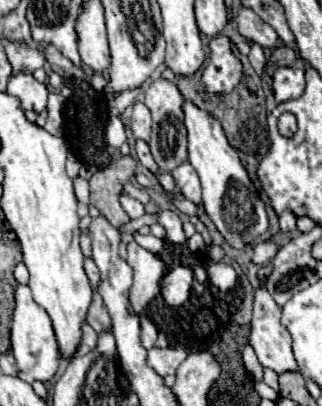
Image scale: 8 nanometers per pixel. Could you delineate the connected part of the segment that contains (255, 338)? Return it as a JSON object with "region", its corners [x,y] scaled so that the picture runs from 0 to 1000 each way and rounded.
{"region":[[[817,707],[792,717],[773,845],[817,904],[848,909],[866,924],[885,914],[922,914],[922,889],[904,860],[910,835],[873,796],[873,756]]]}

